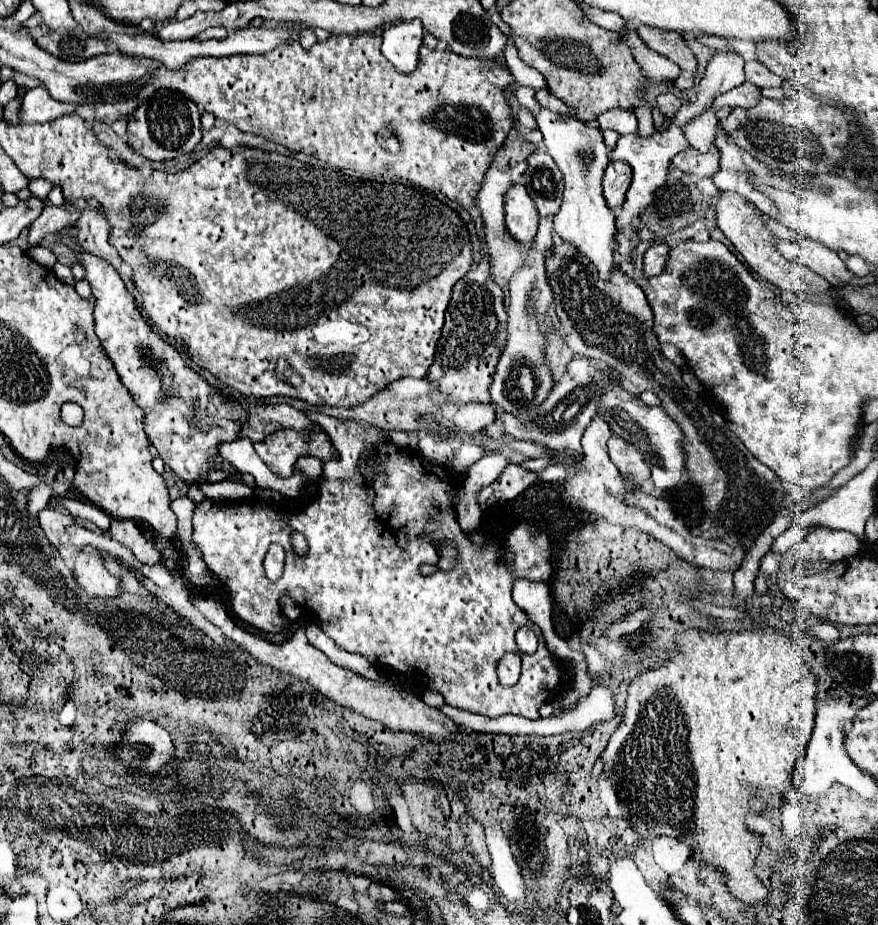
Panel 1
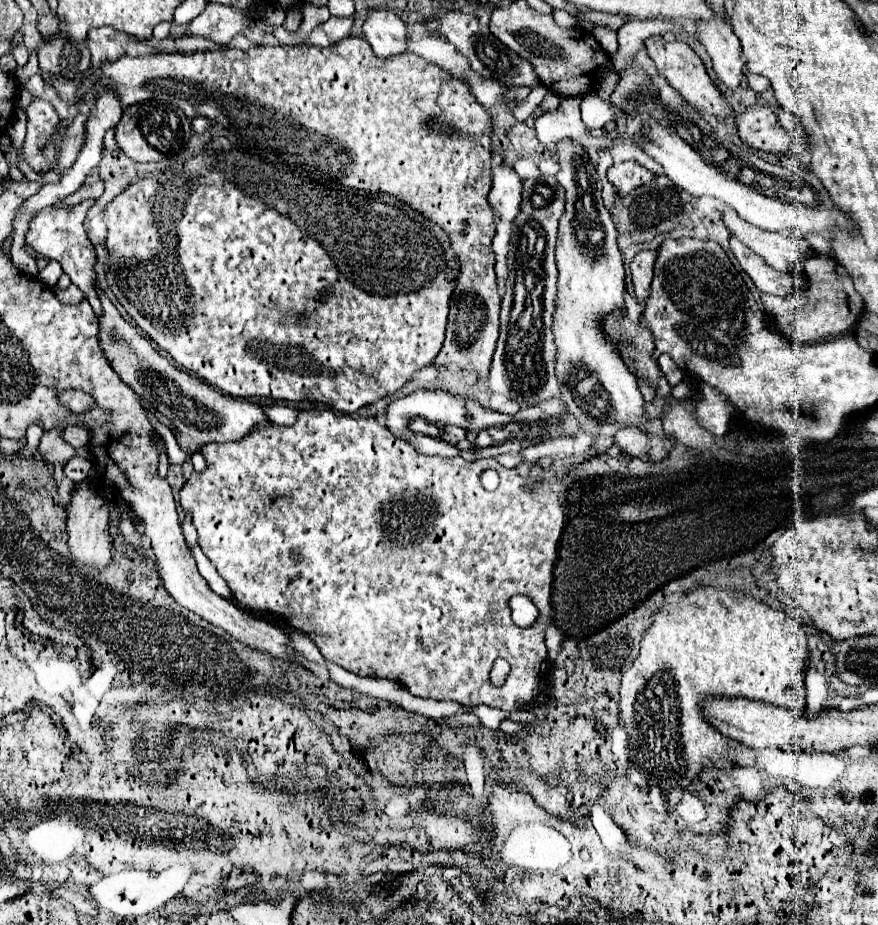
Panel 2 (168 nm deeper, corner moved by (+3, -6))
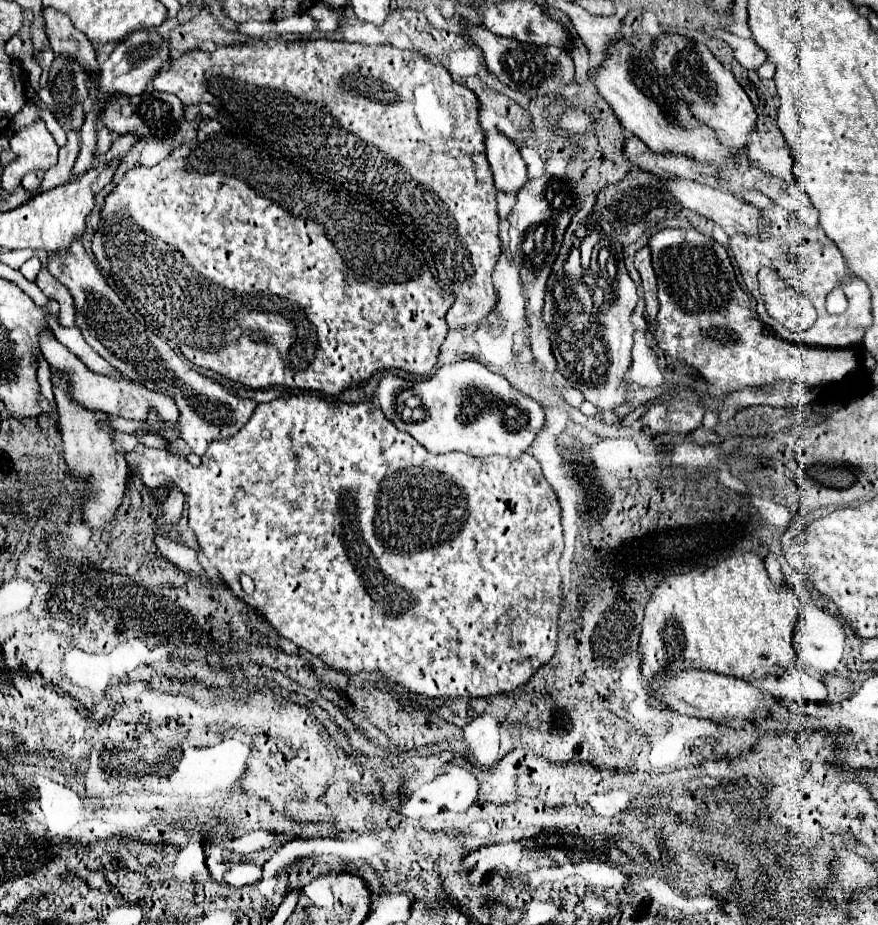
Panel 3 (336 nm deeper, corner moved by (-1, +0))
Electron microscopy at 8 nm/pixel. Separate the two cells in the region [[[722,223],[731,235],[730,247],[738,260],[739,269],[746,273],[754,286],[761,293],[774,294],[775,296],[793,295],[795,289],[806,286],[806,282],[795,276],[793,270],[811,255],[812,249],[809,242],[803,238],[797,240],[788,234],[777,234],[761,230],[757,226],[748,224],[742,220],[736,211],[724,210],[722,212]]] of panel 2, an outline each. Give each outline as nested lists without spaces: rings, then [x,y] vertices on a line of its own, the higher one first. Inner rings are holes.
[[[734,210],[722,212],[722,223],[731,237],[738,238],[752,252],[762,257],[766,264],[779,272],[793,273],[812,253],[809,242],[803,238],[796,240],[788,234],[761,230],[742,220]]]
[[[731,237],[729,241],[731,251],[738,260],[739,269],[750,277],[754,286],[761,293],[785,297],[790,294],[793,295],[795,289],[806,286],[806,282],[795,276],[794,273],[774,270],[762,260],[762,257],[742,244],[738,238]]]

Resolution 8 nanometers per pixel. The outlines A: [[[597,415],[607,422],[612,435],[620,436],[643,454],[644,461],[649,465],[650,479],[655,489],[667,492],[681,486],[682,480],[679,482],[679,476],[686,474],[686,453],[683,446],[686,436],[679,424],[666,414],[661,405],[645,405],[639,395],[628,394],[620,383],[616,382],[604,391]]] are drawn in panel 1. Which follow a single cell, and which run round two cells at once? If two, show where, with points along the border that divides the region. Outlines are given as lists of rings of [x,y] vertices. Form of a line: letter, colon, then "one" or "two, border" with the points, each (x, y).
A: one

